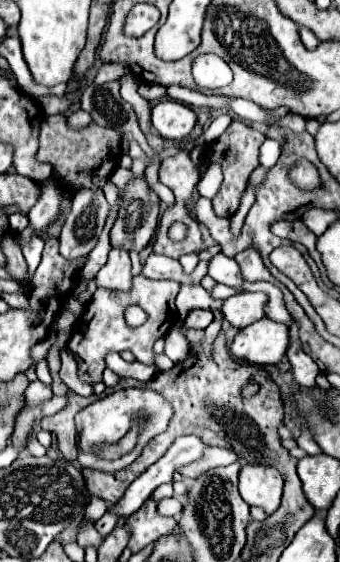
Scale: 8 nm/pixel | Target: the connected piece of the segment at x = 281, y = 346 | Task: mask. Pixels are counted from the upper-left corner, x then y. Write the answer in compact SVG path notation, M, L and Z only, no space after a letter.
M259 319L237 333L231 353L253 365L279 363L289 347L289 327L271 319Z

